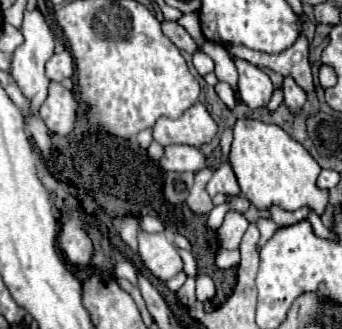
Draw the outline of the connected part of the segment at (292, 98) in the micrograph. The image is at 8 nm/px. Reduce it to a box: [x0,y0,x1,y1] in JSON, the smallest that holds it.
[282,77,306,113]

